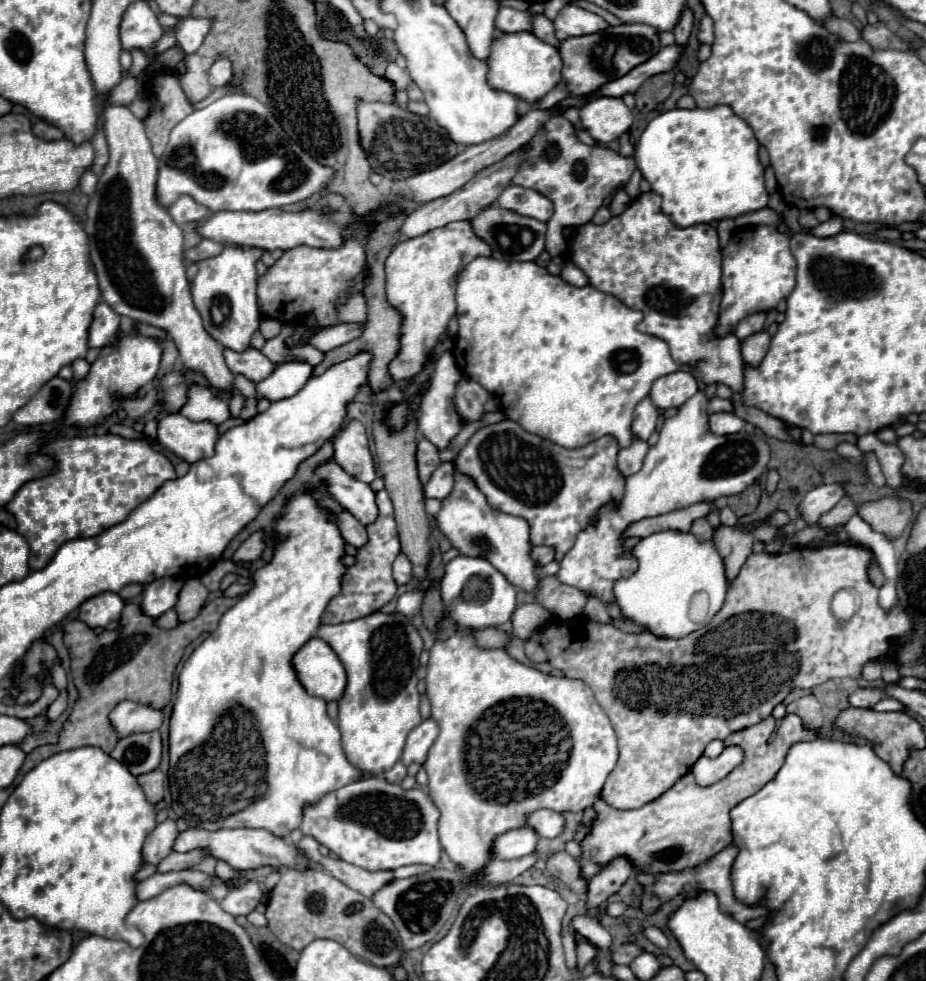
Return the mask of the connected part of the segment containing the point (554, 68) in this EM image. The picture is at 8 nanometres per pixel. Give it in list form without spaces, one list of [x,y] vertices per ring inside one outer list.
[[[530,32],[518,34],[502,34],[492,42],[492,54],[488,58],[488,78],[490,86],[500,92],[508,92],[528,104],[540,102],[560,80],[562,60],[558,48],[538,40]]]

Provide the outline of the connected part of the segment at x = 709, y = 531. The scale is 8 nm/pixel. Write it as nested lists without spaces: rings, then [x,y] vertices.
[[[698,518],[692,522],[692,528],[690,532],[702,540],[712,540],[712,534],[714,534],[714,528],[710,526],[710,522],[706,518]]]

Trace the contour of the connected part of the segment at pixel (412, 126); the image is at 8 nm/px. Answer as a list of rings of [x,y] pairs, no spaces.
[[[358,102],[358,134],[360,146],[368,156],[372,170],[388,180],[408,178],[424,170],[432,170],[442,162],[448,162],[458,154],[458,146],[450,142],[446,130],[442,130],[430,116],[412,114],[398,104],[384,102]]]

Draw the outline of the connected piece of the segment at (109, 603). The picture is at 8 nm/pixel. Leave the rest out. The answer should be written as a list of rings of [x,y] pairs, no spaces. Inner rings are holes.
[[[102,592],[98,596],[88,598],[78,608],[78,618],[90,628],[106,628],[110,622],[116,622],[122,614],[124,600],[114,592]]]

